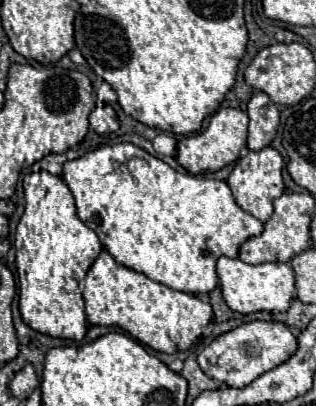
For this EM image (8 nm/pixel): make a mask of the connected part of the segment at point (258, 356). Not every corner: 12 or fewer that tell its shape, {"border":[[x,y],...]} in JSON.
{"border":[[246,322],[212,340],[202,372],[244,388],[298,348],[282,322]]}

